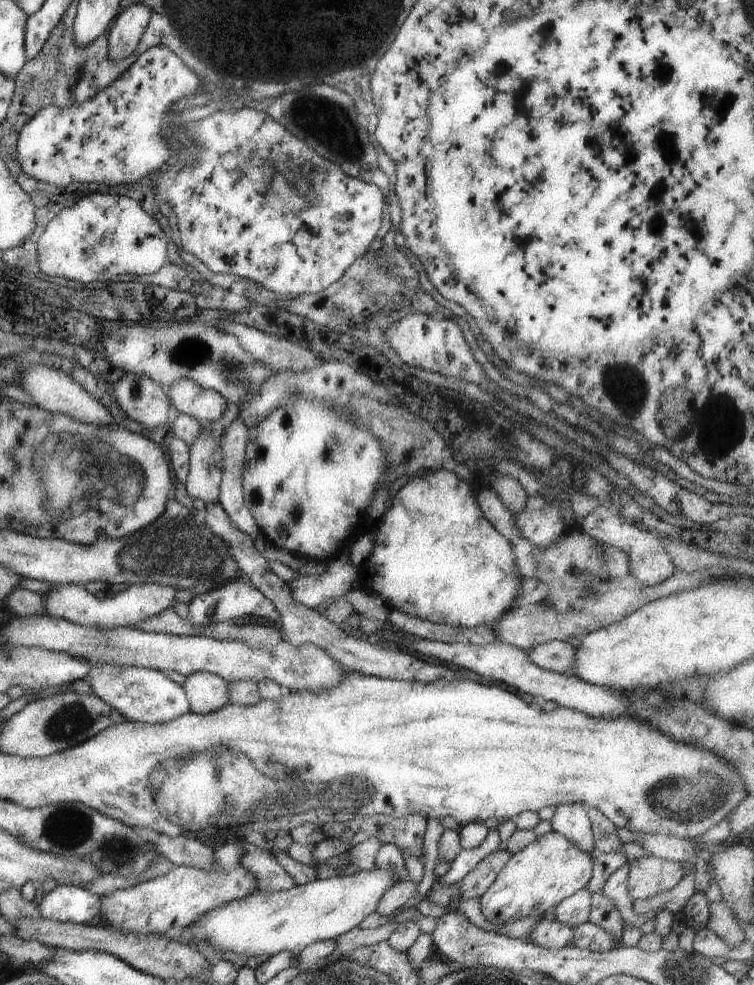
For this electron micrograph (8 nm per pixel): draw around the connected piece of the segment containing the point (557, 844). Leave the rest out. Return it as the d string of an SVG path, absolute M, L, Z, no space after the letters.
M551 830L536 836L519 852L512 853L489 888L475 902L481 914L494 925L517 917L541 916L547 908L586 886L592 873L592 860L589 853Z

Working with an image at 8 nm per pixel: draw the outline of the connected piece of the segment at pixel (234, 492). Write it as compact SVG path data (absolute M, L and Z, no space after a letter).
M239 418L228 424L220 436L220 447L224 454L222 477L218 486L218 503L227 513L228 519L252 540L259 532L242 495L242 470L247 444L247 428Z

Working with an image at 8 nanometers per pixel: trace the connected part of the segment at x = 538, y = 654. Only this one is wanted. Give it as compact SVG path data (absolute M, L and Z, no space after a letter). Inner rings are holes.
M547 641L531 647L527 651L528 659L539 668L562 675L573 675L574 654L576 648L567 641Z

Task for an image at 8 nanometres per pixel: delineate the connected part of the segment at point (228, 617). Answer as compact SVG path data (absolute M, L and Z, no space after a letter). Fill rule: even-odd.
M239 575L236 579L231 579L214 589L202 590L198 595L193 595L187 605L188 622L191 622L192 625L197 625L199 628L211 623L216 623L217 621L240 622L241 616L259 616L259 618L269 618L269 620L280 622L279 613L273 606L273 603L266 596L263 596L263 594L250 583L250 580L243 575Z

